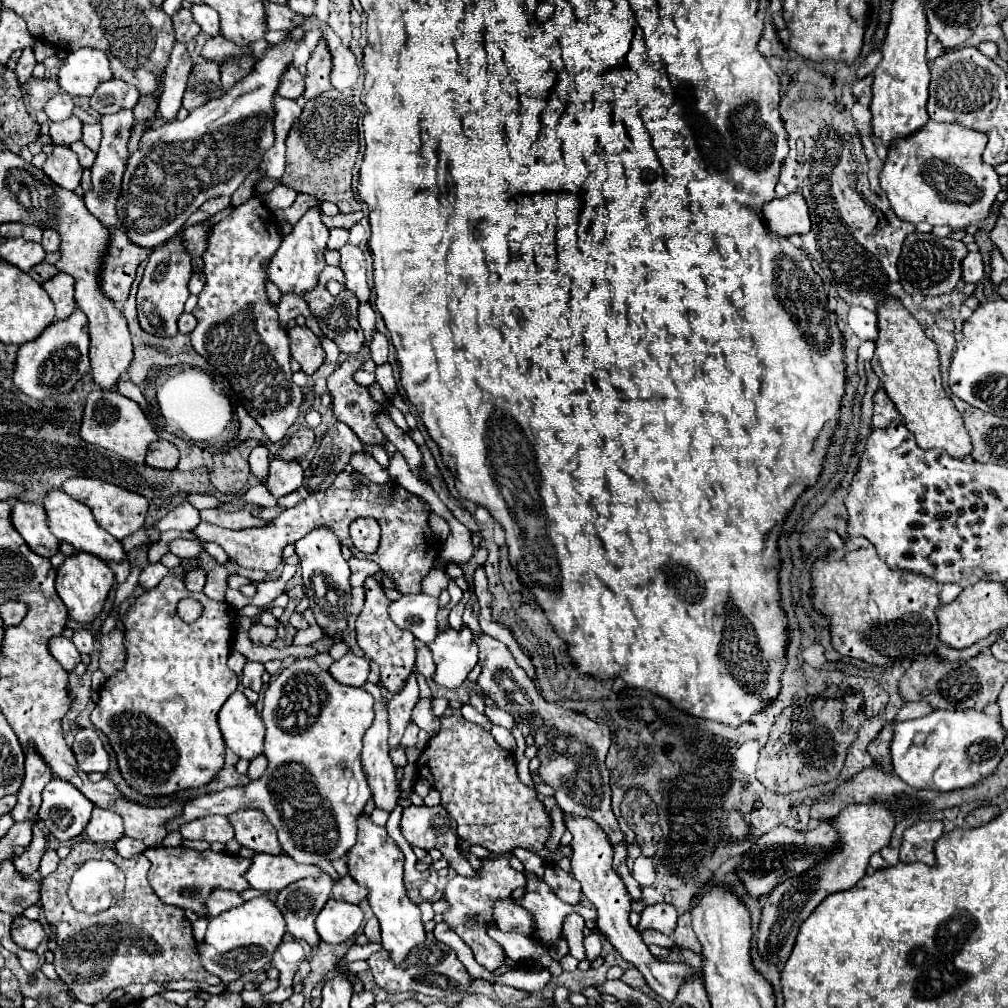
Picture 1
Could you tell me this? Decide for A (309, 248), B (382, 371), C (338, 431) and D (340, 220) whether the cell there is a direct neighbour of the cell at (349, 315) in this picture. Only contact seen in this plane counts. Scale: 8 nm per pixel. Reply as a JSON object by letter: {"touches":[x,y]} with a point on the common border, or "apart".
{"A":{"touches":[317,282]},"B":"apart","C":"apart","D":"apart"}

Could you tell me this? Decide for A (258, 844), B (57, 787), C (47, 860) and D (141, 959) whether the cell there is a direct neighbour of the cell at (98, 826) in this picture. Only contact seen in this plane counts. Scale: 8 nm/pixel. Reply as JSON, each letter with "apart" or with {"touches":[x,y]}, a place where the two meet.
{"A":"apart","B":{"touches":[89,820]},"C":"apart","D":{"touches":[99,843]}}

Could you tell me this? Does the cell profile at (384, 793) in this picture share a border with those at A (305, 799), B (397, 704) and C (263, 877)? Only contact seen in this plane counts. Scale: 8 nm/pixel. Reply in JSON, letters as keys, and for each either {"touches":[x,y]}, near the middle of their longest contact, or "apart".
{"A":{"touches":[363,738]},"B":{"touches":[388,723]},"C":"apart"}

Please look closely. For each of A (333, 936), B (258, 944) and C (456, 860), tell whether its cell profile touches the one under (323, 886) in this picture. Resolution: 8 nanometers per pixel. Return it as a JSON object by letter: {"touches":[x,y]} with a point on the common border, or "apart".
{"A":{"touches":[317,916]},"B":{"touches":[282,914]},"C":"apart"}

